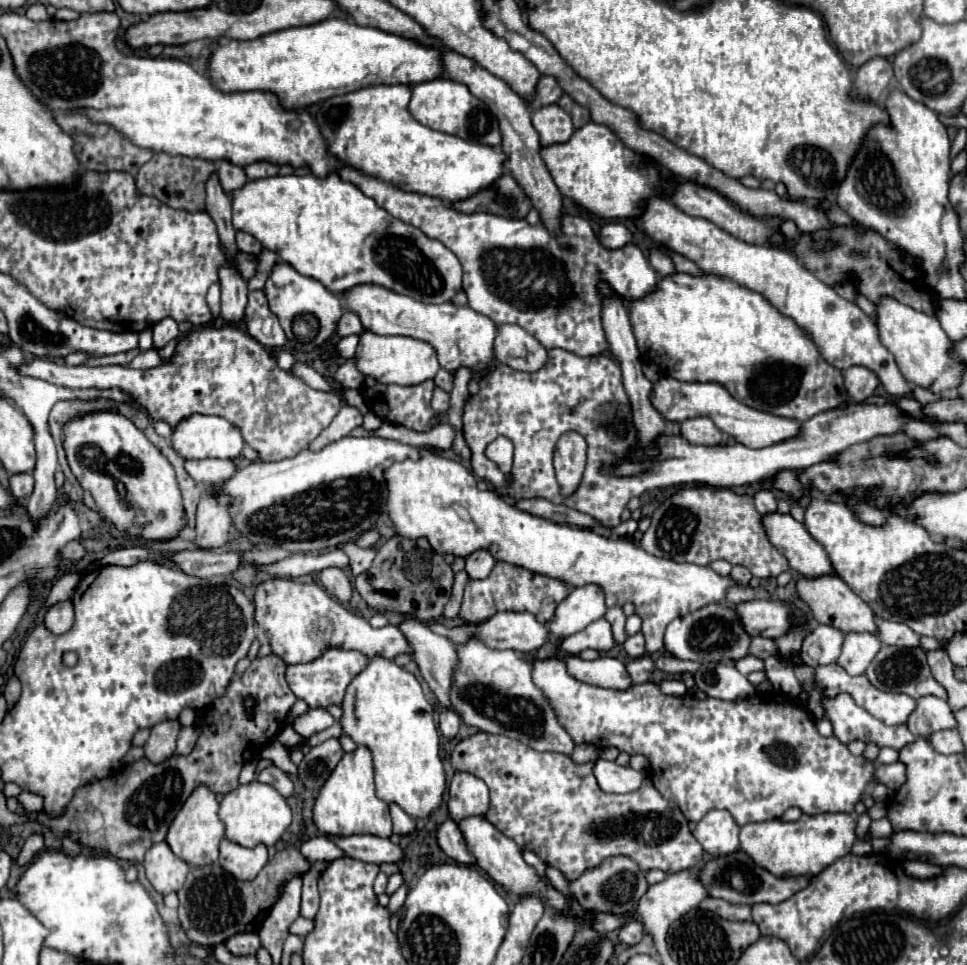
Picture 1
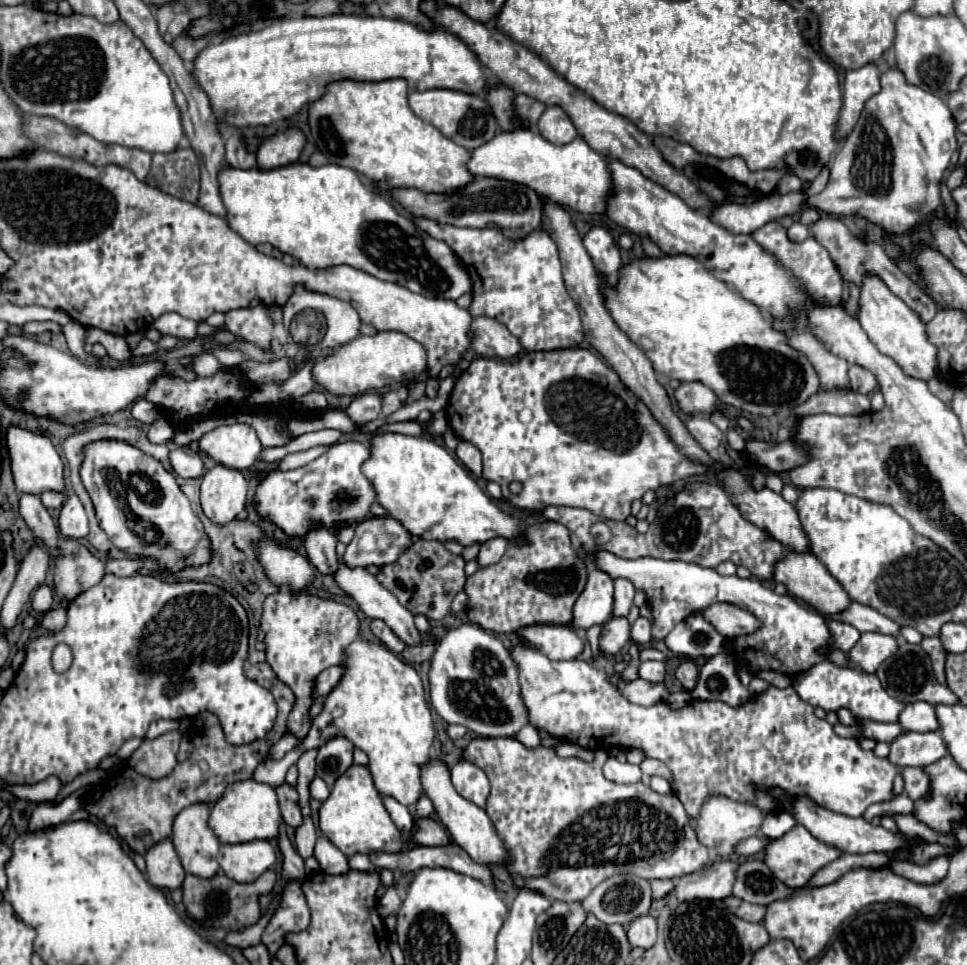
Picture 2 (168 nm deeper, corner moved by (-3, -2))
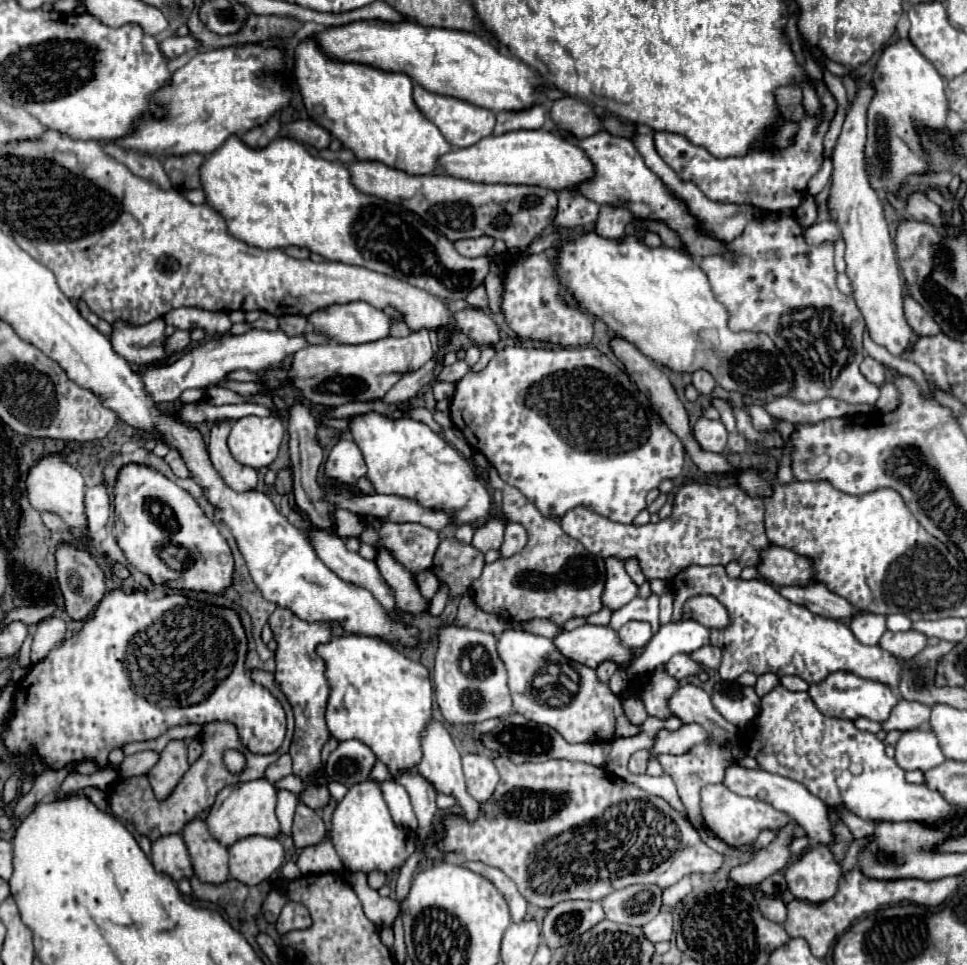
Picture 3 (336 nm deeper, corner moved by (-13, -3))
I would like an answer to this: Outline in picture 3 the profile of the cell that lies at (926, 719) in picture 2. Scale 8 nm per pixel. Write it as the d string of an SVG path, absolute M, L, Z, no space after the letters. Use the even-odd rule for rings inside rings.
M899 699L897 705L891 709L891 715L887 721L883 721L883 729L885 731L909 731L909 729L917 729L921 723L929 721L929 707L917 701L907 701L907 699Z

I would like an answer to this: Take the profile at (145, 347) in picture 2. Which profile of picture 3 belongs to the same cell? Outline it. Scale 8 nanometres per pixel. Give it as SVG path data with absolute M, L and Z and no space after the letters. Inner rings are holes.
M177 329L165 343L165 347L169 347L169 351L185 351L191 343L191 331L183 331L183 329Z

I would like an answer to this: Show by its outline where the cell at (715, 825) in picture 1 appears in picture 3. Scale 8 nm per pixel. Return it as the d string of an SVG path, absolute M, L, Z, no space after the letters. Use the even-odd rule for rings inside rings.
M721 783L707 785L707 787L701 789L701 815L703 815L705 827L715 837L719 837L721 841L725 841L727 845L745 845L745 843L751 843L753 839L757 839L757 835L763 829L779 831L781 827L785 827L785 823L791 821L791 817L787 813L777 811L769 803L735 795L733 791L729 791Z

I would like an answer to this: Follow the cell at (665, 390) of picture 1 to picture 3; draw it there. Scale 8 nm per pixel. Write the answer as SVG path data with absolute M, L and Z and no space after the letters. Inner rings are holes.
M699 369L699 371L693 373L693 385L695 385L695 389L697 389L699 393L711 395L711 393L713 393L713 387L715 387L715 379L711 377L709 371Z

